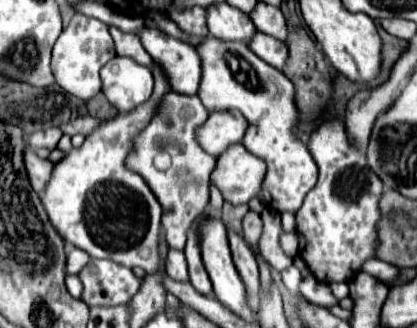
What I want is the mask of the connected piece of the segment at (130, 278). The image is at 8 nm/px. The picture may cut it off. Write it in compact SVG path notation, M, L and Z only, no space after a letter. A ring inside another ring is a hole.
M90 260L78 278L84 284L82 300L88 306L126 304L140 286L140 280L130 268L110 260Z

